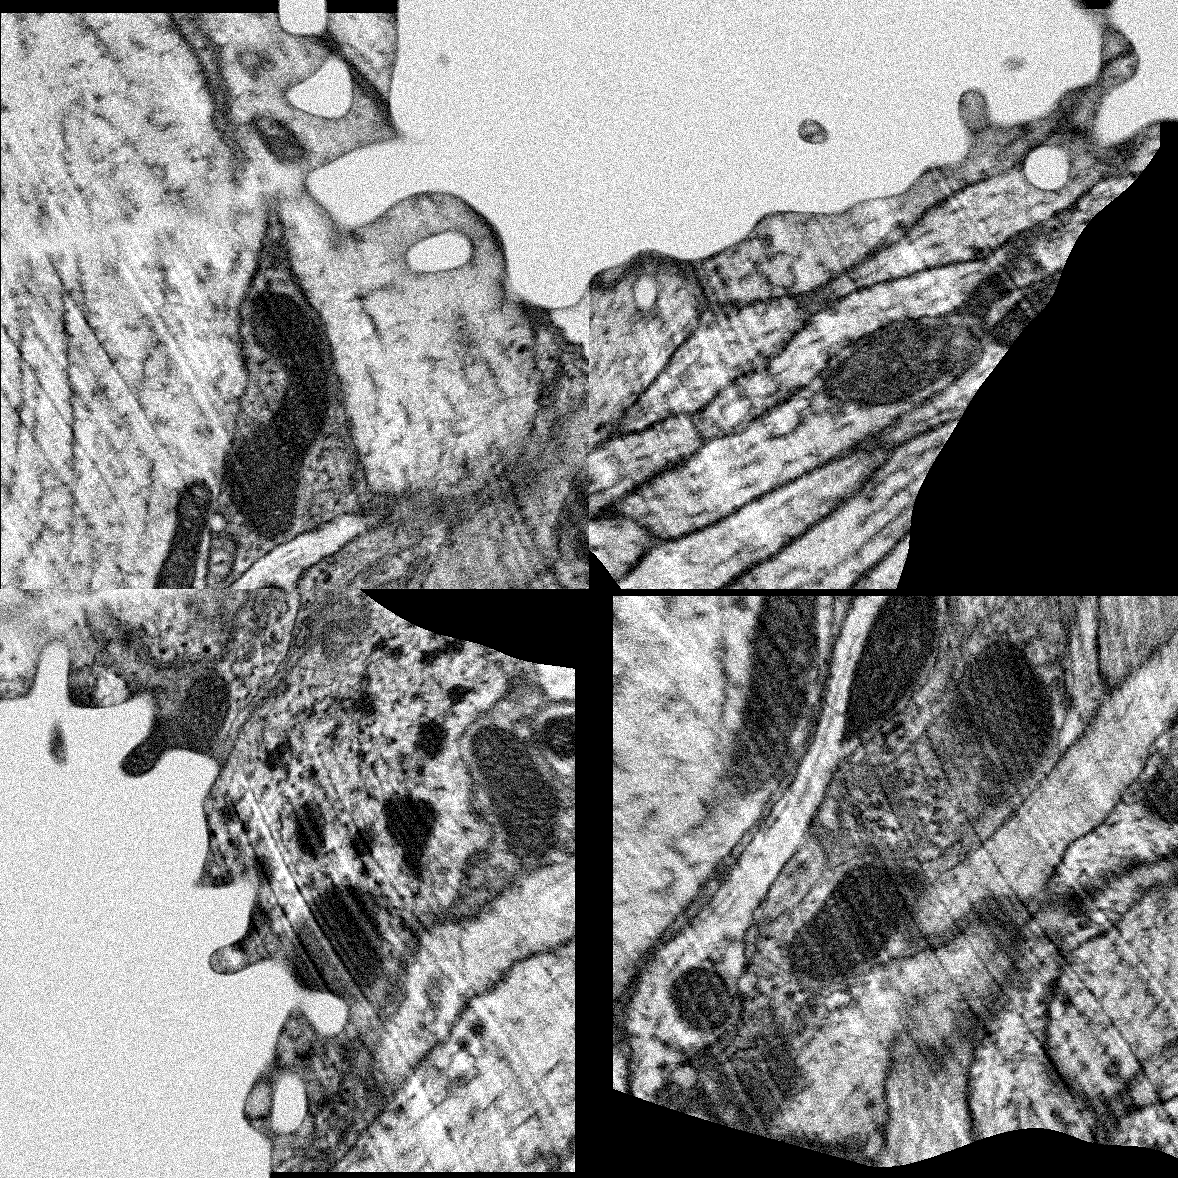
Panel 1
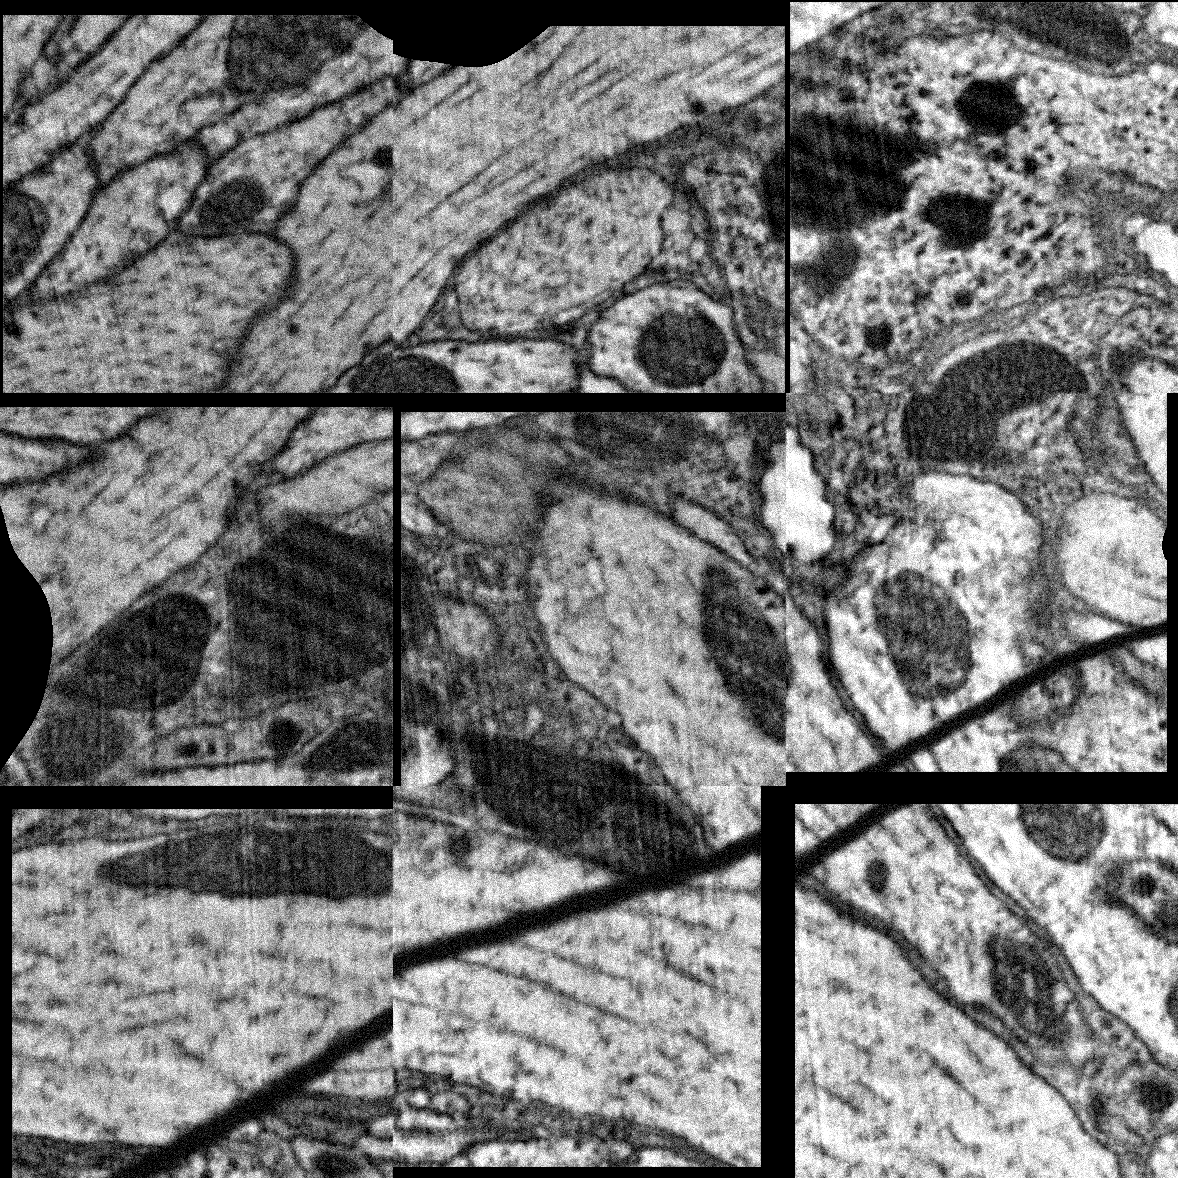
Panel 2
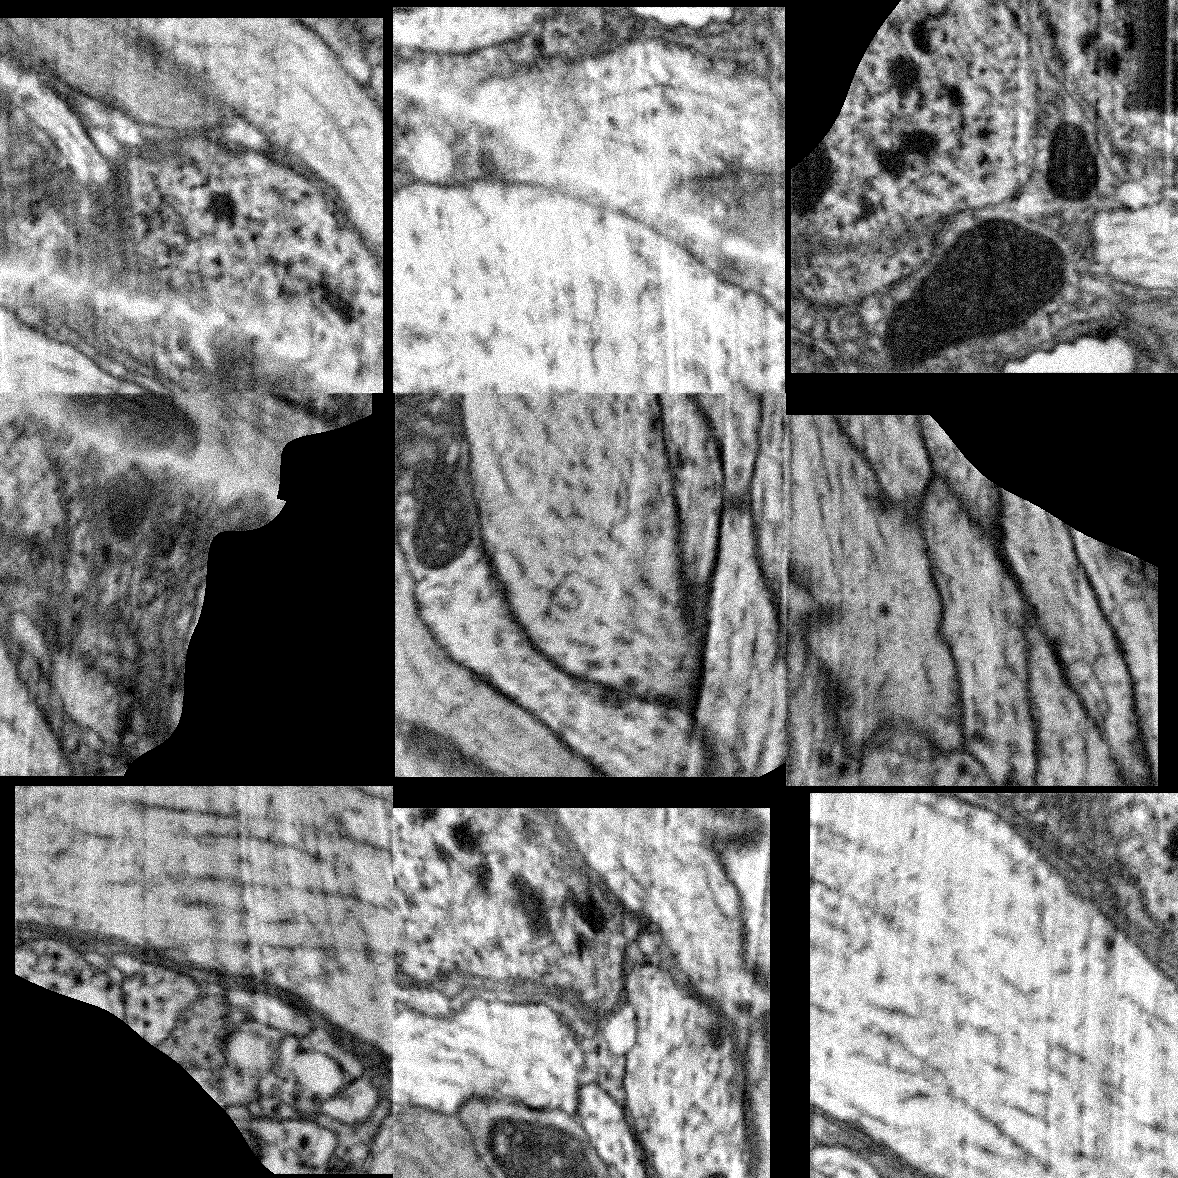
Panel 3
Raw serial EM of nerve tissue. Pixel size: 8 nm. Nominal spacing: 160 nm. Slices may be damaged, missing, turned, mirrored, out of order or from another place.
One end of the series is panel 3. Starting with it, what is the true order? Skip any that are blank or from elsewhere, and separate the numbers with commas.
3, 1, 2

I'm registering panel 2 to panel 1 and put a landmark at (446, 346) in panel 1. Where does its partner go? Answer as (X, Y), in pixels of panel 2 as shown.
(742, 680)

